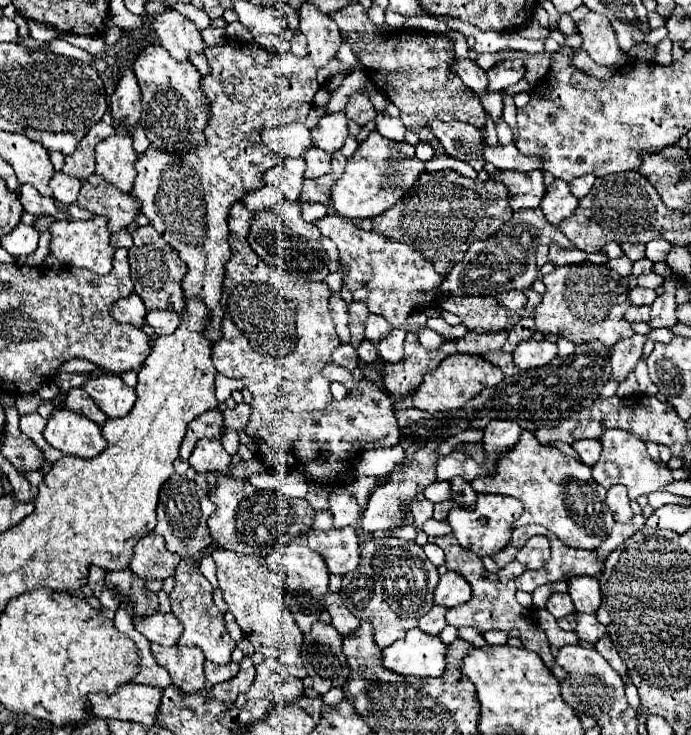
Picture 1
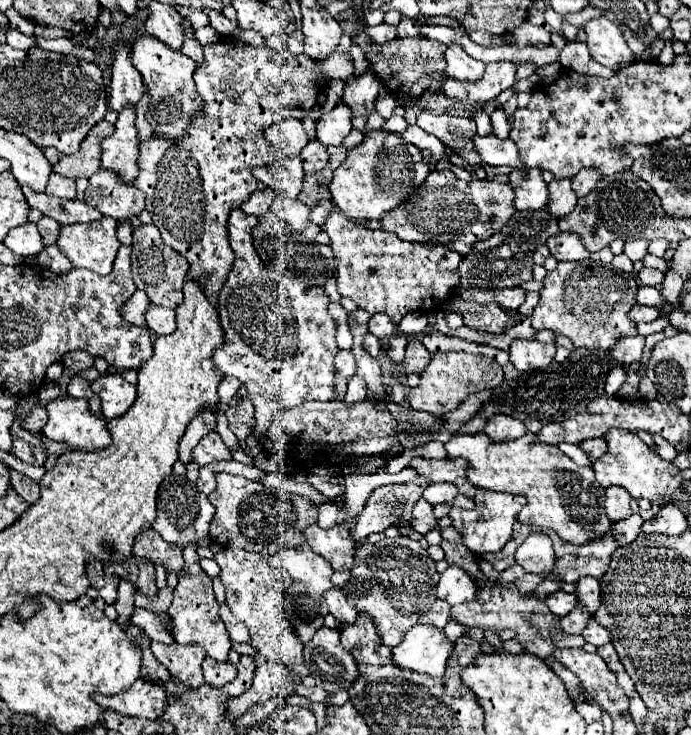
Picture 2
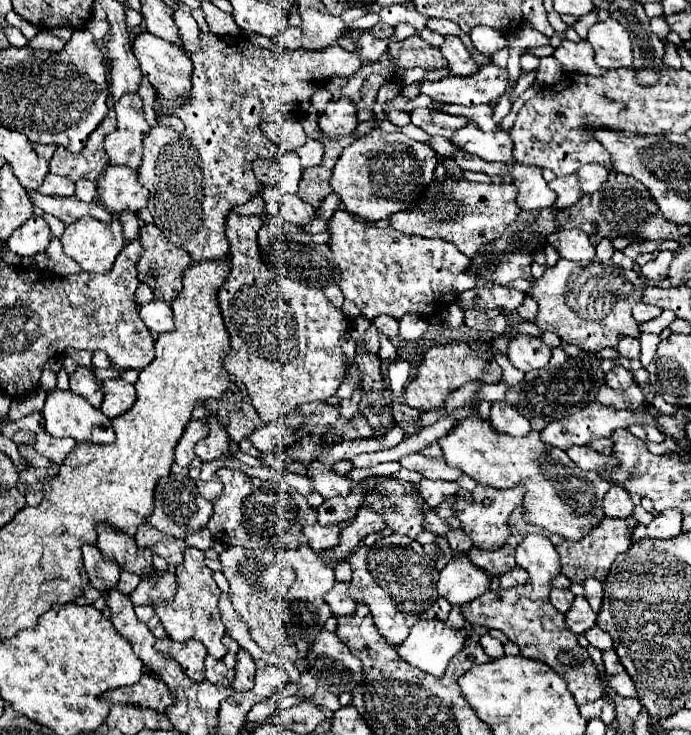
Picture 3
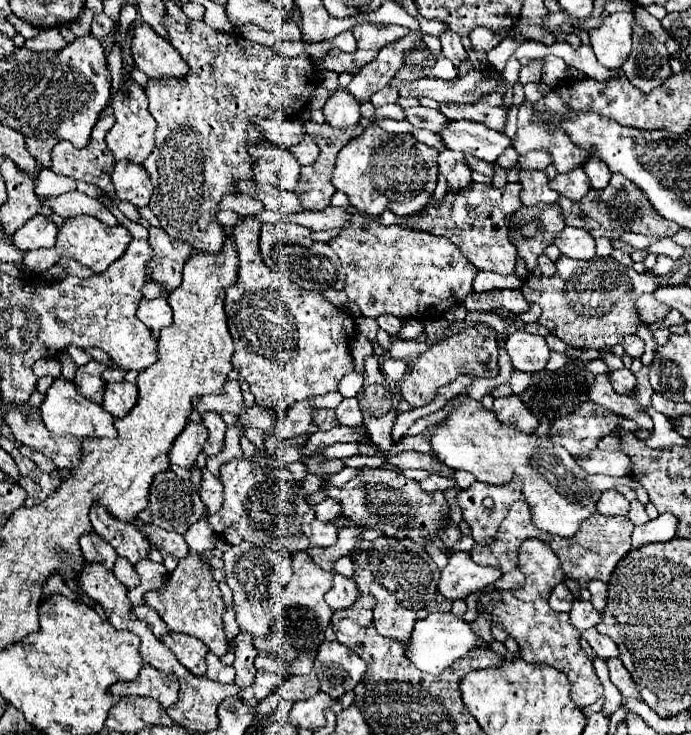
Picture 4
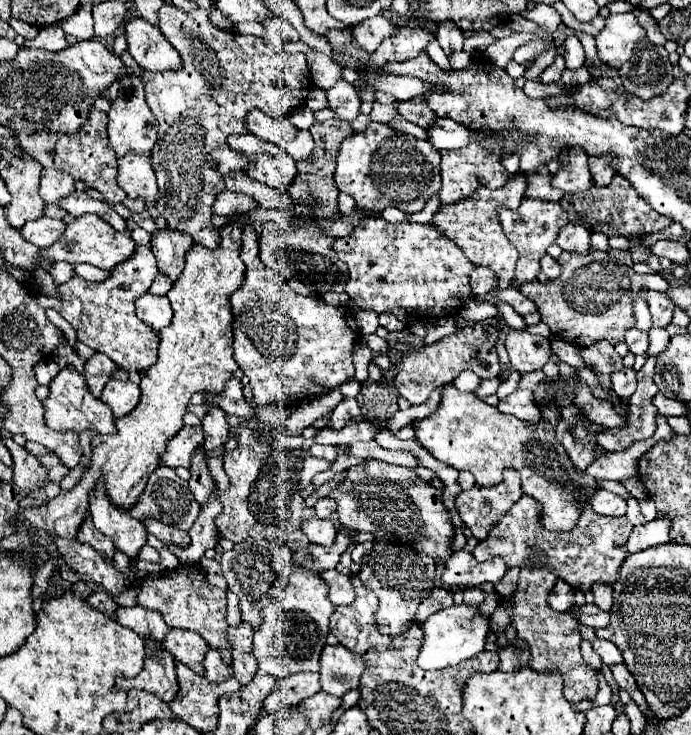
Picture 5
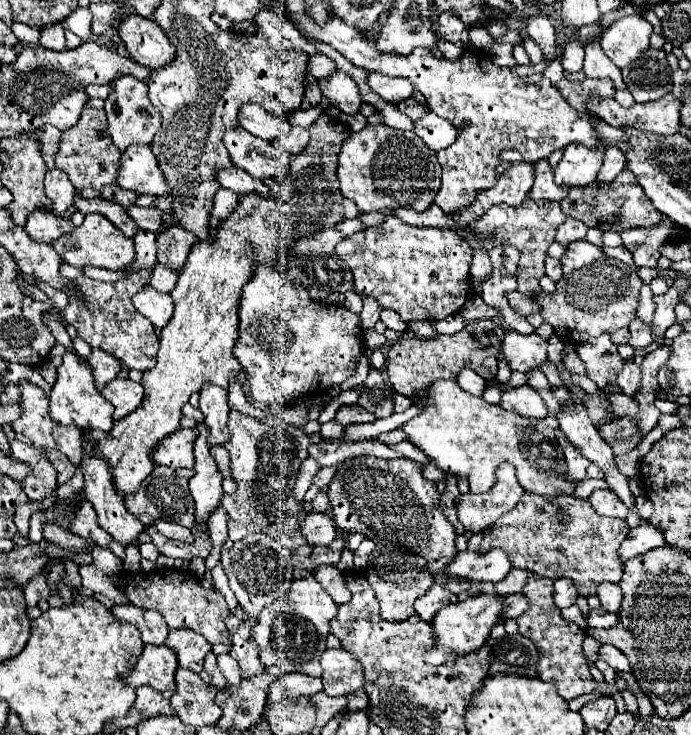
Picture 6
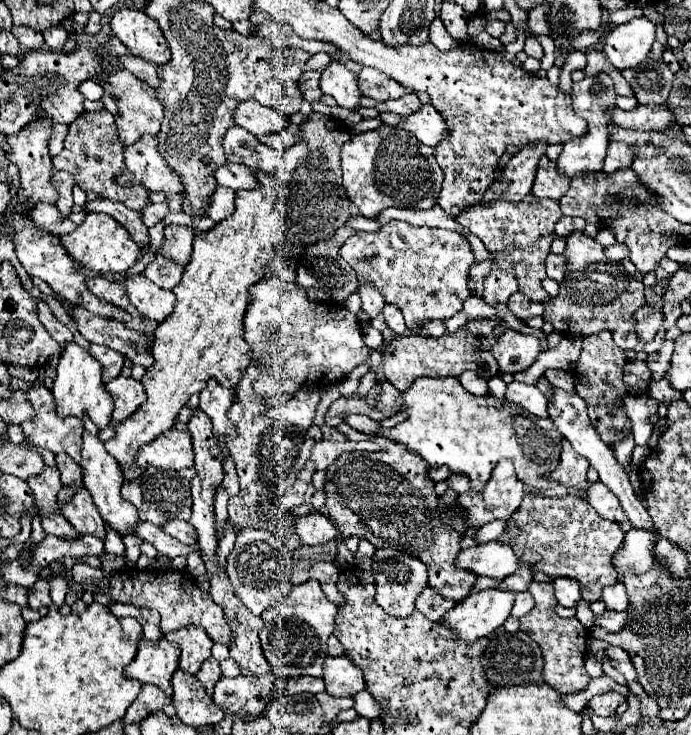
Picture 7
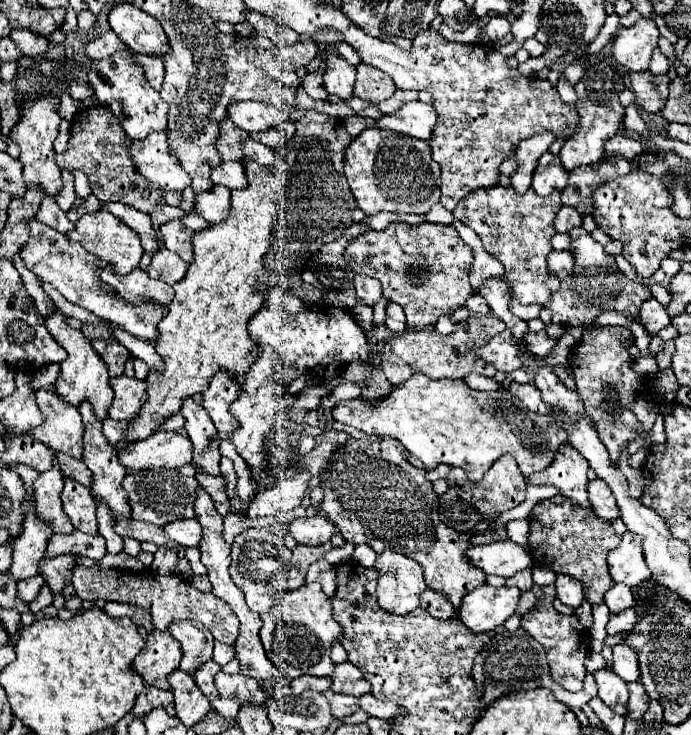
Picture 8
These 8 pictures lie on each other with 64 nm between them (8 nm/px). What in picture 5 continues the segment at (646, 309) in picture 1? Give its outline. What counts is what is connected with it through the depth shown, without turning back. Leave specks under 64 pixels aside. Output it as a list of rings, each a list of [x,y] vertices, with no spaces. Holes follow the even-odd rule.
[[[648,292],[648,306],[650,306],[652,326],[654,328],[666,328],[672,322],[674,302],[672,302],[672,298],[668,294]]]

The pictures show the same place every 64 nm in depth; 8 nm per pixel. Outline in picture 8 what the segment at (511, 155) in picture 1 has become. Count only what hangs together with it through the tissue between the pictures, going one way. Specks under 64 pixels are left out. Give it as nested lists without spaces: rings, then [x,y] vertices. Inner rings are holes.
[[[408,102],[398,112],[384,114],[380,120],[376,120],[378,128],[408,134],[420,140],[428,140],[432,124],[436,124],[436,112],[432,106],[422,102]]]

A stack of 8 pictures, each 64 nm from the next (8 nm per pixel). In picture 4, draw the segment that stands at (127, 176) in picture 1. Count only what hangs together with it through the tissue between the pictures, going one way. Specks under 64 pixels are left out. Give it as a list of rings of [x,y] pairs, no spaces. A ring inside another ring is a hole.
[[[130,78],[126,84],[120,86],[118,94],[112,100],[114,118],[116,124],[106,134],[106,144],[116,160],[132,160],[132,162],[144,162],[154,146],[154,132],[156,132],[156,120],[152,118],[148,110],[148,100],[144,90]]]

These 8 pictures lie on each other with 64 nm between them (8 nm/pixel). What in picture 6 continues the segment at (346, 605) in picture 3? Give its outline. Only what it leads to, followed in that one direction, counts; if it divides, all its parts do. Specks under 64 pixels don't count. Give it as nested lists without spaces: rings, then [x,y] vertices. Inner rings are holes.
[[[320,566],[312,574],[322,584],[322,588],[332,596],[336,604],[346,604],[350,600],[350,592],[344,588],[344,574],[338,568]]]

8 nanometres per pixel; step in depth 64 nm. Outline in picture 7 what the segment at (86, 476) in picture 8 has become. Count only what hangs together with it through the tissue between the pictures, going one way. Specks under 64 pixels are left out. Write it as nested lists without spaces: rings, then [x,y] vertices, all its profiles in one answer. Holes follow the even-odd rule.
[[[58,454],[58,456],[56,456],[56,466],[58,466],[60,474],[62,474],[62,484],[64,484],[64,486],[82,480],[82,468],[80,468],[70,456]]]

